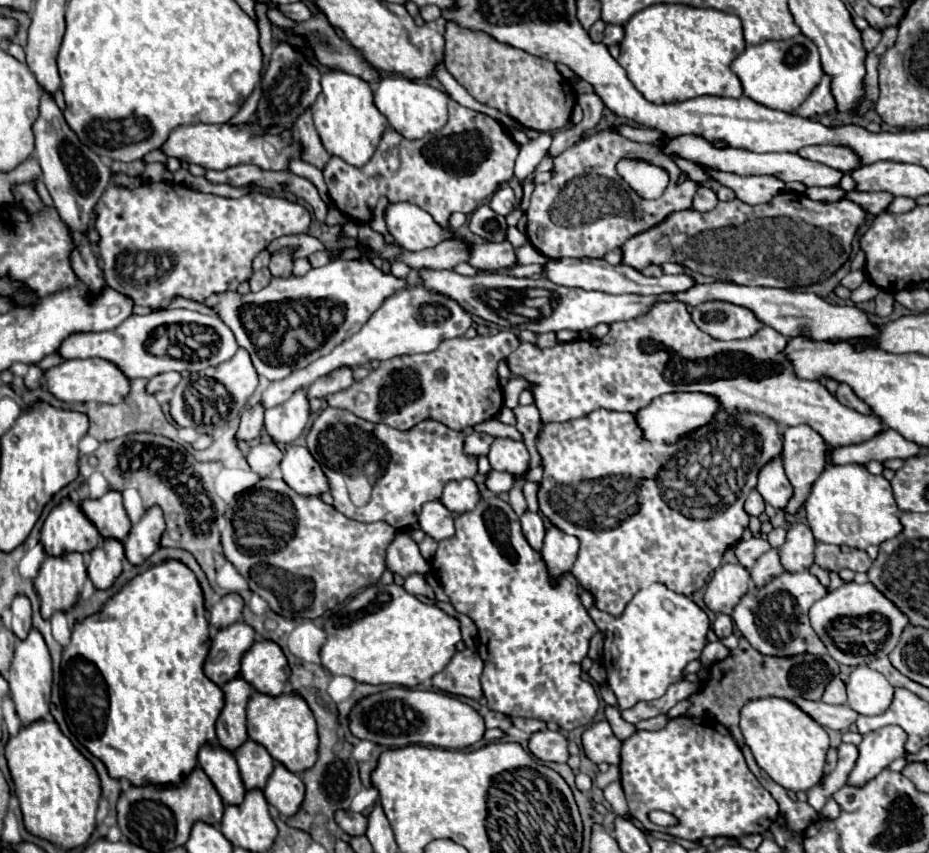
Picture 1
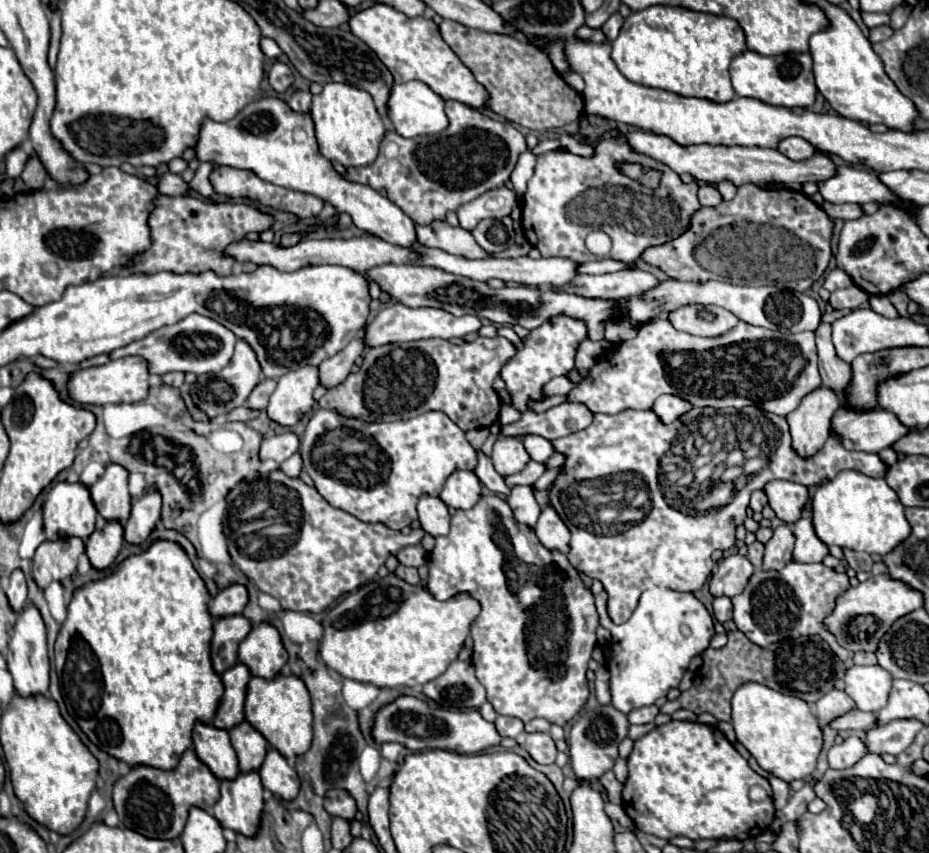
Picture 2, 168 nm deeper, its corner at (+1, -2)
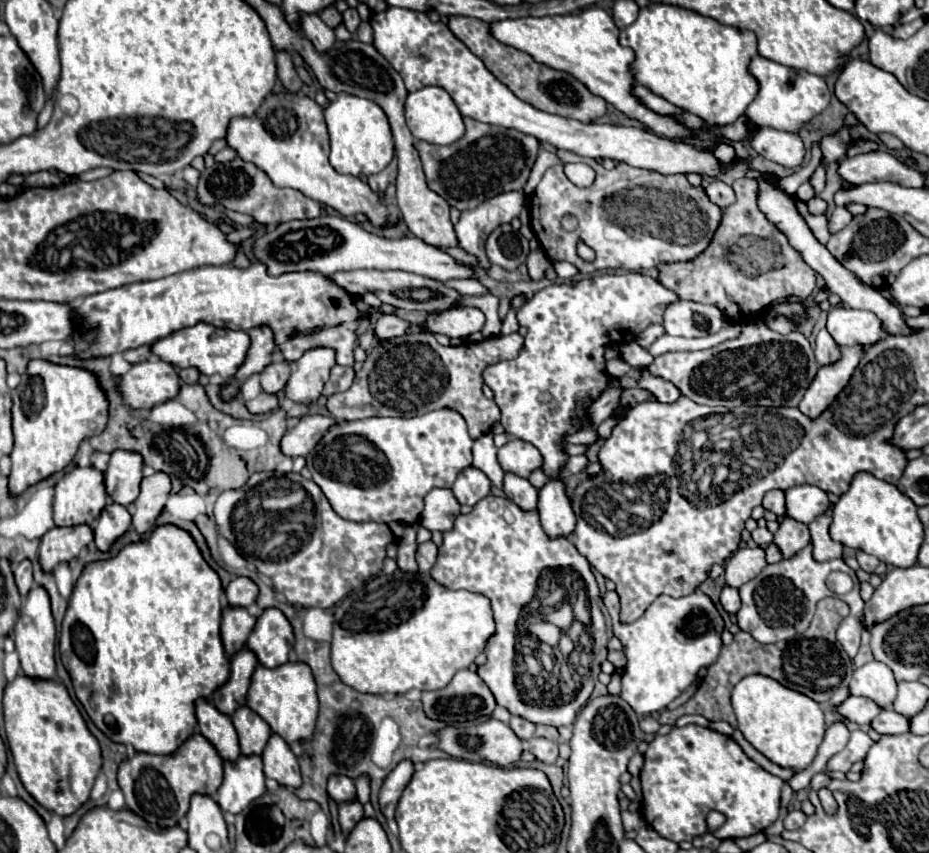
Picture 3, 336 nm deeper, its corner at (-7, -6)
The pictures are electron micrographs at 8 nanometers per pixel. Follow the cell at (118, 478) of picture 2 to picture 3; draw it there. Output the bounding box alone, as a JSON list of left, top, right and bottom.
[105,451,143,505]

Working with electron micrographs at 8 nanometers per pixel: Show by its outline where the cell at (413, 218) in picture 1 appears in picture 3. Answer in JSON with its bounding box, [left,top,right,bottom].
[227,93,399,223]

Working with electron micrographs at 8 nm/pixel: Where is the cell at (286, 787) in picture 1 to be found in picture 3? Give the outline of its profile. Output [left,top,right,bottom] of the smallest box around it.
[263,733,301,789]

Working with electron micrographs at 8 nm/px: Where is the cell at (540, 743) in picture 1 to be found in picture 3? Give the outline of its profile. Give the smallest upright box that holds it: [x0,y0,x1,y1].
[527,737,559,763]

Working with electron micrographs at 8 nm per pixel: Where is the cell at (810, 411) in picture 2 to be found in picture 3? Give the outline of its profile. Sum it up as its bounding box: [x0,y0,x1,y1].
[799,347,863,417]

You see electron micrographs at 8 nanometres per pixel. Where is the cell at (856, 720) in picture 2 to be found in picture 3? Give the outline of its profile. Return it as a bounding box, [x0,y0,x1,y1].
[871,709,909,735]

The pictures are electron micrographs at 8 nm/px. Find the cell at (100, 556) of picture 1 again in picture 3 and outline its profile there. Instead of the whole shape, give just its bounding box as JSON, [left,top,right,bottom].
[93,503,131,551]

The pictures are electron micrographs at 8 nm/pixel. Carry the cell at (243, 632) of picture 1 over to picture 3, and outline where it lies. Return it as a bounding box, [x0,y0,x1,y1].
[221,605,255,657]

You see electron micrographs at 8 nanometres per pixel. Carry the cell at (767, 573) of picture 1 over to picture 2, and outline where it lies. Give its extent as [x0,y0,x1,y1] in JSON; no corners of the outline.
[763,525,795,571]

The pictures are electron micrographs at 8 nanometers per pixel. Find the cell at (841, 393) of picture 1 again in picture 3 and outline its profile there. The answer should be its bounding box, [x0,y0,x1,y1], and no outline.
[813,329,839,365]

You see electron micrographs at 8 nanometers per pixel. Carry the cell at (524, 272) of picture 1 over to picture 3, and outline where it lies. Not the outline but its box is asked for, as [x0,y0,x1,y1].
[445,279,488,295]

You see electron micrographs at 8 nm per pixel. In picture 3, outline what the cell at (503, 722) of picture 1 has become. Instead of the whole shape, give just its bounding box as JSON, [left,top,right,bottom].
[509,717,535,741]

